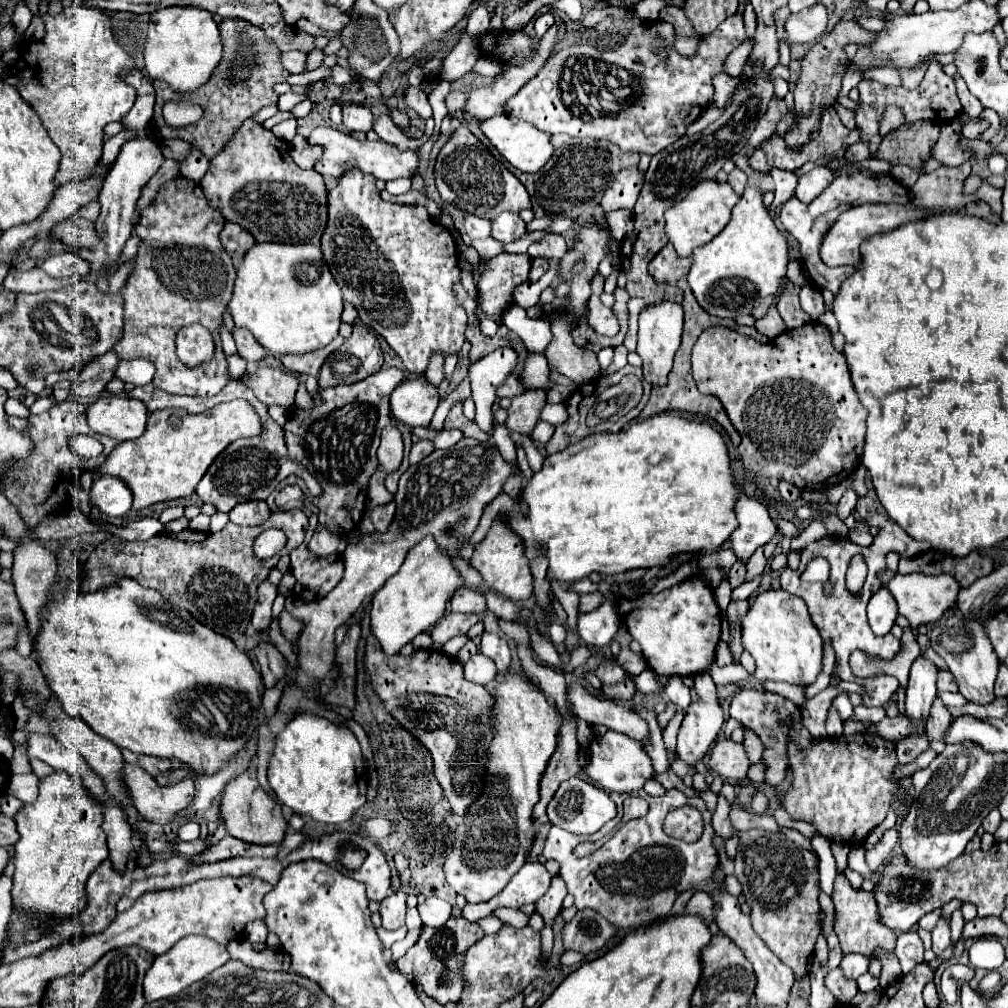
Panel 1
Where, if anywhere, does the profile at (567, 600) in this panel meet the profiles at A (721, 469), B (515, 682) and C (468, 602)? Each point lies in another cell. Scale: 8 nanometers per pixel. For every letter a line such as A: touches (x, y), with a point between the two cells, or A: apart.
A: touches (555, 579)
B: apart
C: apart

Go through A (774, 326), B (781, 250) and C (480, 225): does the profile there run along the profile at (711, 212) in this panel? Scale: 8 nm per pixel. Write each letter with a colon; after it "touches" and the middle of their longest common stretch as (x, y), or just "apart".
A: apart
B: touches (720, 230)
C: apart

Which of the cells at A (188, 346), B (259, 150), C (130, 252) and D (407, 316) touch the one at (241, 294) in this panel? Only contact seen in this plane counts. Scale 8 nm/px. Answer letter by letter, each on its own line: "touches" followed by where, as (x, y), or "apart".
A: apart
B: touches (288, 243)
C: apart
D: touches (331, 273)

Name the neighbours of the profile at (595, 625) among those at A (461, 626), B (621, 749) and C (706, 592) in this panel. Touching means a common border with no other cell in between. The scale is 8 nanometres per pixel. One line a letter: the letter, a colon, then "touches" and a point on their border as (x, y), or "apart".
A: apart
B: apart
C: touches (618, 614)

